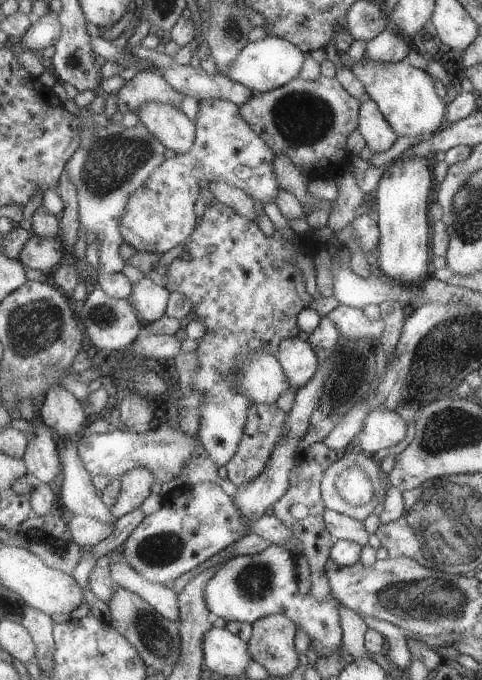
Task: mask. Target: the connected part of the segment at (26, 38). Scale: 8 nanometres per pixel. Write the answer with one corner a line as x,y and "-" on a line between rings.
51,12
32,20
26,32
20,36
21,46
39,54
44,49
54,46
59,34
60,25
57,16

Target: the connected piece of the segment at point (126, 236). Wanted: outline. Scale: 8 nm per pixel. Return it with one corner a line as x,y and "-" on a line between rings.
206,99
198,104
199,111
194,124
194,140
189,151
175,153
173,157
164,160
150,173
147,181
137,188
130,196
121,216
118,230
122,240
135,251
156,253
163,255
183,242
195,228
193,206
198,199
198,182
220,181
241,190
245,195
261,203
272,202
280,190
272,168
275,154
268,148
263,140
253,133
253,130
241,119
238,107
228,101
220,99

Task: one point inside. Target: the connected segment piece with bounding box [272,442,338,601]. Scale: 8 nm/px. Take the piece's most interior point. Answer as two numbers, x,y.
300,509

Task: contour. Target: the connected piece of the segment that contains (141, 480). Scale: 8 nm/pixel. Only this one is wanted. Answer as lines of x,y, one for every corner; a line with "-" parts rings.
136,467
115,477
120,483
120,492
109,513
120,518
133,510
139,509
143,500
150,495
150,487
156,479
148,469

